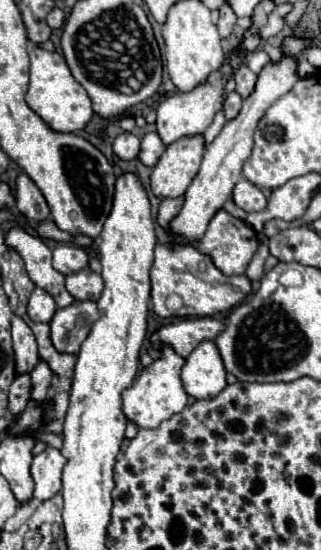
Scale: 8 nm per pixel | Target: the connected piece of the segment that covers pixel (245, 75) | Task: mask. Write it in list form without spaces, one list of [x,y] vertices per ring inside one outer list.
[[[240,65],[240,69],[236,71],[236,91],[240,93],[240,97],[248,97],[252,91],[254,91],[254,83],[256,83],[256,75],[246,67],[246,65]]]

